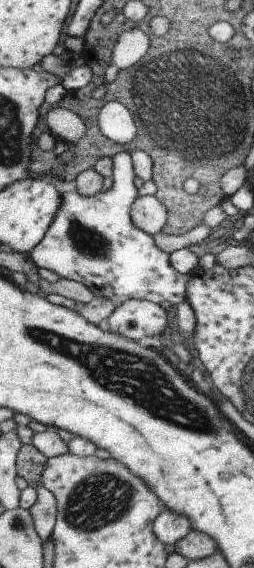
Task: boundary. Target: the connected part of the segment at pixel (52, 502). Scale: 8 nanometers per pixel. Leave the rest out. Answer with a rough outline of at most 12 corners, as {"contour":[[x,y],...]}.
{"contour":[[44,484],[29,508],[38,536],[50,540],[57,523],[57,498]]}

